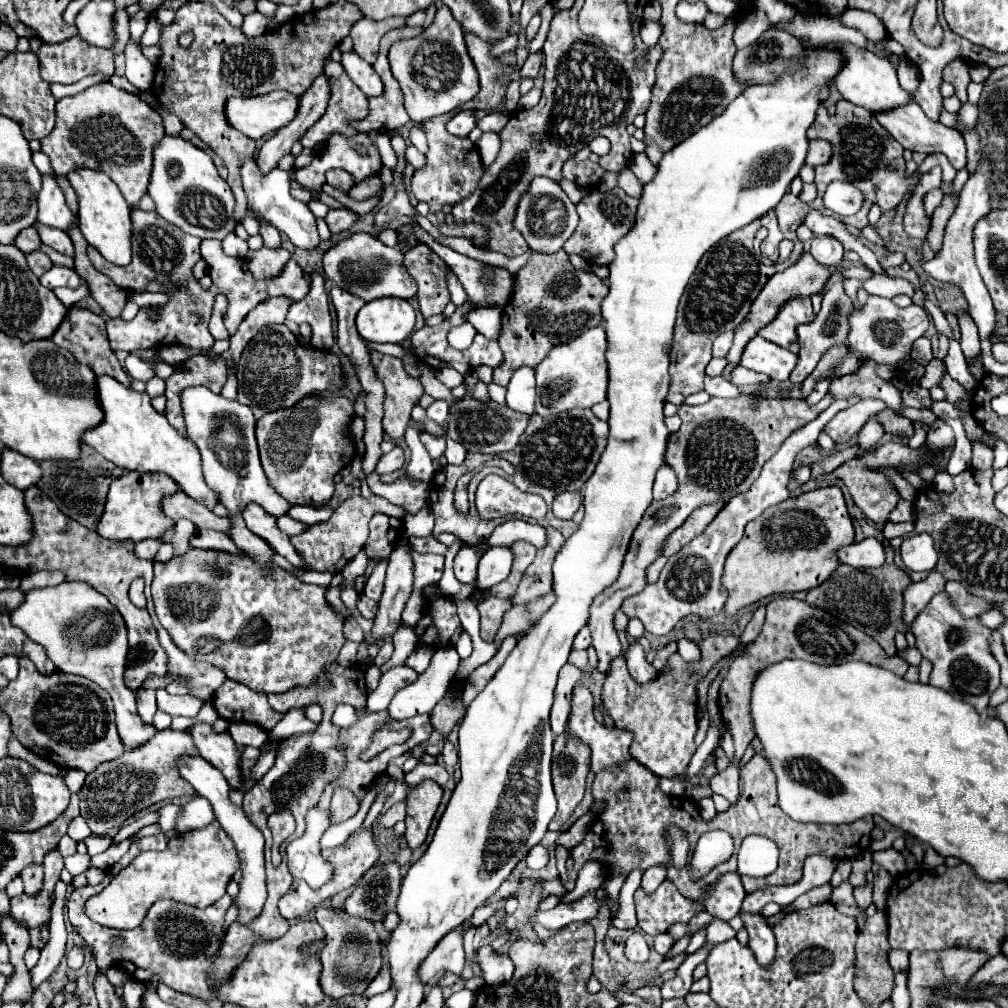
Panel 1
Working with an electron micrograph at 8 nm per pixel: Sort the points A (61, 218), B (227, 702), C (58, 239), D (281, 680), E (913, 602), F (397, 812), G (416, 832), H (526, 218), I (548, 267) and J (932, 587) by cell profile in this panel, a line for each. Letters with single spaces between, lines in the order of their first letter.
A
B
C
D
E J
F
G
H
I

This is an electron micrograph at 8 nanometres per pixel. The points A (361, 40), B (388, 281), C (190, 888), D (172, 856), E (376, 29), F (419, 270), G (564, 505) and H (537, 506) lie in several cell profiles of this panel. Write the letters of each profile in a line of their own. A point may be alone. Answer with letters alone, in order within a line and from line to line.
A E
B
C D
F
G
H

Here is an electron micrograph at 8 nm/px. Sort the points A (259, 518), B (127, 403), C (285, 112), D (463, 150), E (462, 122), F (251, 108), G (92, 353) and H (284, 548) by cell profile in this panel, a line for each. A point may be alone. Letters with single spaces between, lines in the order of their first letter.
A H
B
C F
D
E
G

